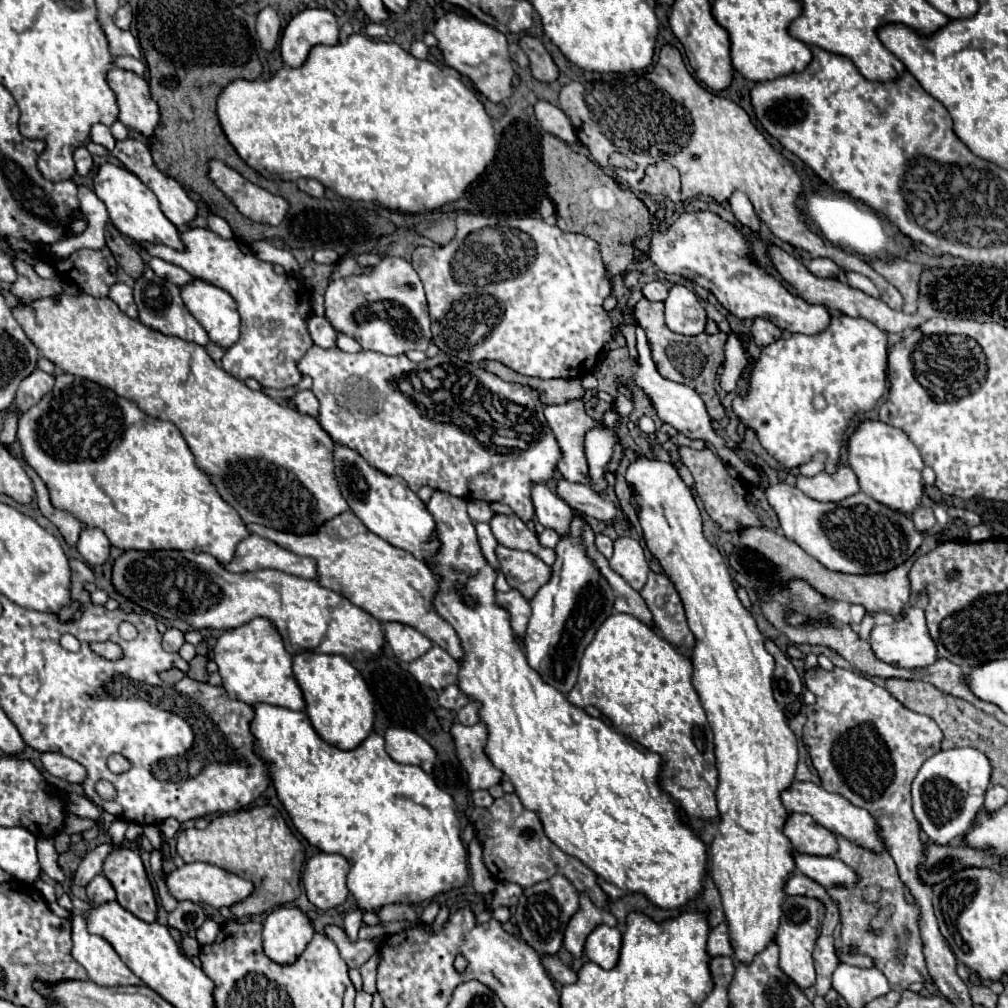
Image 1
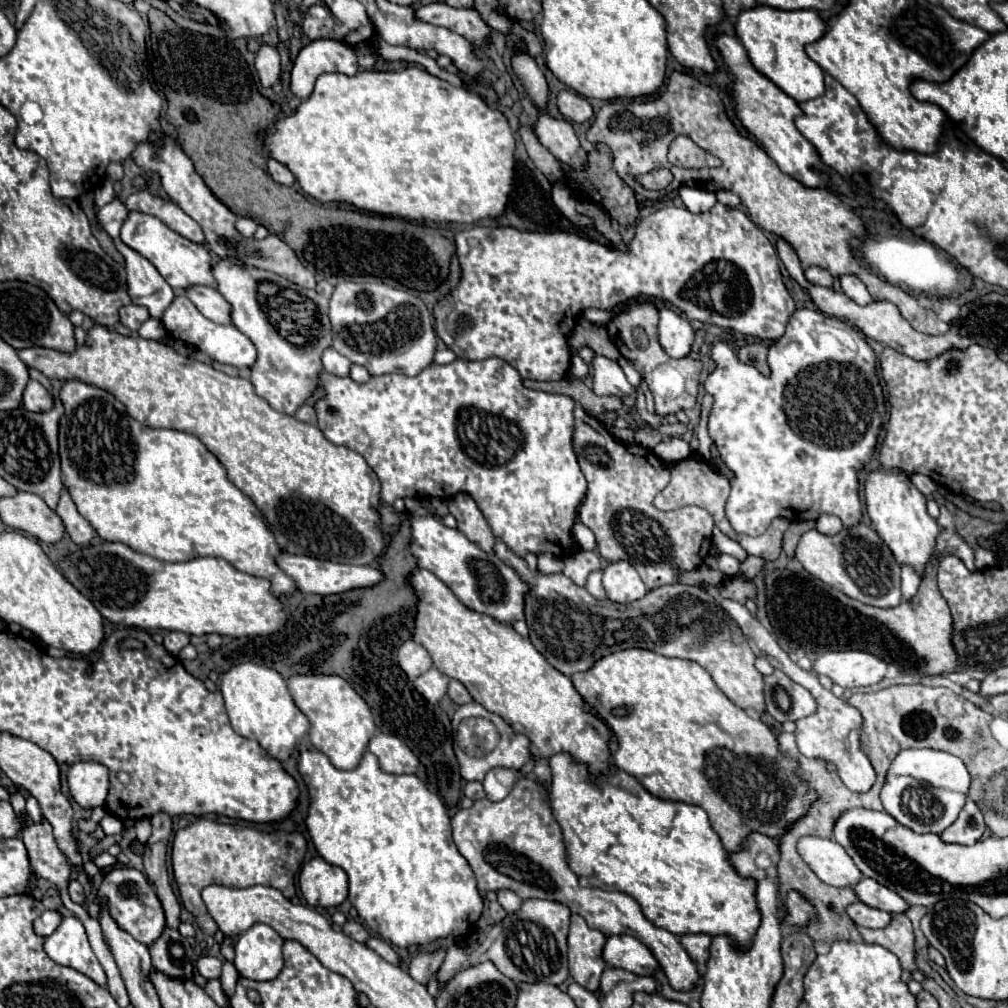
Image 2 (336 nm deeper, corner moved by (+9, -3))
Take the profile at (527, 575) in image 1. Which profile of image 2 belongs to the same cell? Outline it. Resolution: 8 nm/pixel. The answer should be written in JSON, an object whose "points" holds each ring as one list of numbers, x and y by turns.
{"points":[[495,541,495,555,509,567,513,567,521,579,531,585,525,597,525,621,529,627,529,639,535,649,563,675,571,677,579,671,589,671,601,657,629,647,649,649,663,657,679,657,699,663,709,671,717,687,741,709,765,711,763,675,755,669,755,653,749,649,739,625,725,615,717,599,699,587,691,585,663,585,653,589,633,605,619,605,609,599,597,601,585,587,575,585,563,573,539,575,529,571,527,563,513,555,513,551,501,541]]}

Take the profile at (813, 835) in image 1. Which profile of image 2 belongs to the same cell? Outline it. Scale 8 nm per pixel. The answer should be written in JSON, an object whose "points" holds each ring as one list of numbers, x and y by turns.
{"points":[[803,837,799,841,799,853,815,875,833,887,855,887,863,879,847,851,833,839]]}

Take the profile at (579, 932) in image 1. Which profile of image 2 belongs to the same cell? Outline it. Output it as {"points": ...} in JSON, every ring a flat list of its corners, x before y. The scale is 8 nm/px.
{"points":[[571,915,569,929,569,975,587,991,599,989,599,979,607,967,603,959,605,935,591,929,583,917]]}

